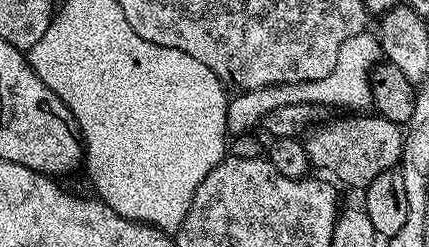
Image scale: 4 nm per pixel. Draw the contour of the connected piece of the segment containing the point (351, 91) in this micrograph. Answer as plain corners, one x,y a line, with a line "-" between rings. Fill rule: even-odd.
366,30
347,38
347,42
343,42
343,46
339,46
339,58
335,58
335,70
331,70
331,74
327,74
327,78
319,78
311,82
263,86
261,89
264,92
269,92
271,111
277,107
291,106
292,104
320,104
329,110
334,110
334,108
365,110
373,103
369,77
382,56
378,37
372,31

